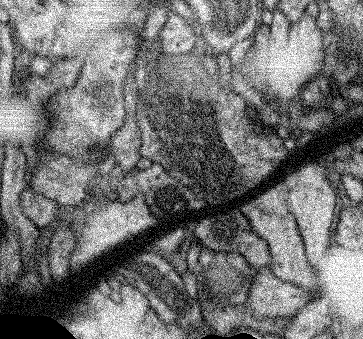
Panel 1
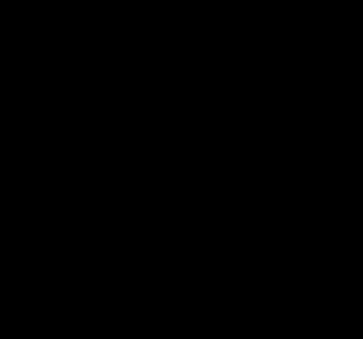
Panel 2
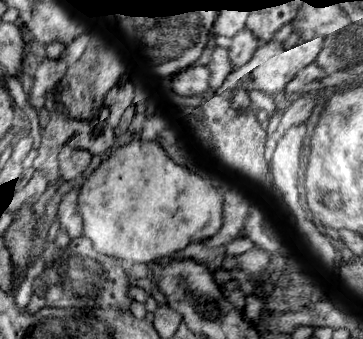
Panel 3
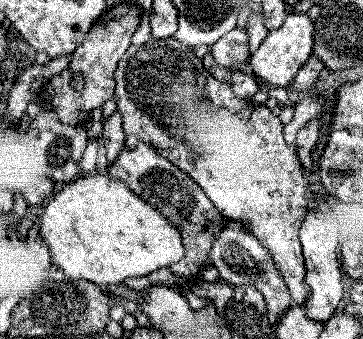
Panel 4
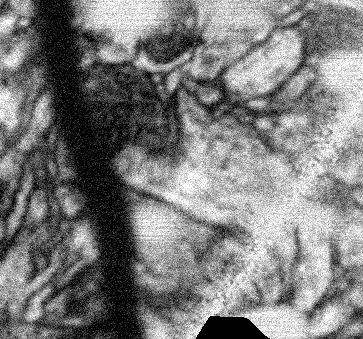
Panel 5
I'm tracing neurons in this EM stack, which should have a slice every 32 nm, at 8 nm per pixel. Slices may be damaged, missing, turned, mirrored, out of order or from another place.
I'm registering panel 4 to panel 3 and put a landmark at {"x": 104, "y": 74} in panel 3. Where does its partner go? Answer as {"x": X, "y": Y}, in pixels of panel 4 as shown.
{"x": 90, "y": 94}

